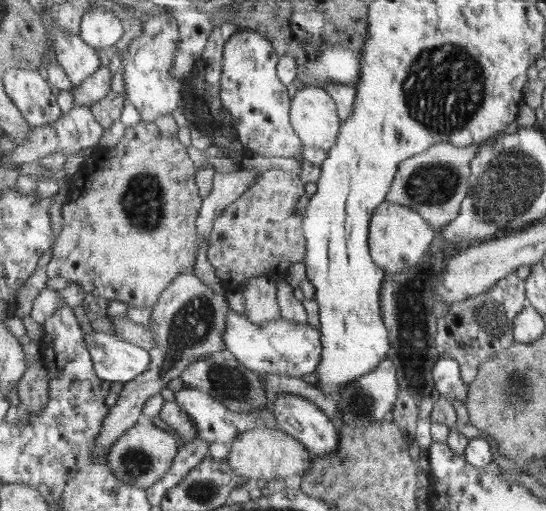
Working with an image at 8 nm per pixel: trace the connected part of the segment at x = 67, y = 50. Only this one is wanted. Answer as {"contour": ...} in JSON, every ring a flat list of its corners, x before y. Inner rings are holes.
{"contour":[[56,27,52,30,51,38,56,59,69,74,75,88,101,68,103,61,100,61,98,50,89,45,81,34,72,34,62,27]]}

